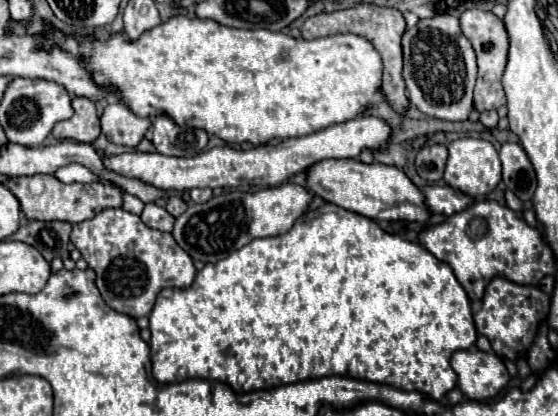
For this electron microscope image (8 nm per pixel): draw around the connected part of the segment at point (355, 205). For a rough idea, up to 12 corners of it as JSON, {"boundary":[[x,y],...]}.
{"boundary":[[318,161],[306,189],[374,221],[430,217],[400,169]]}

